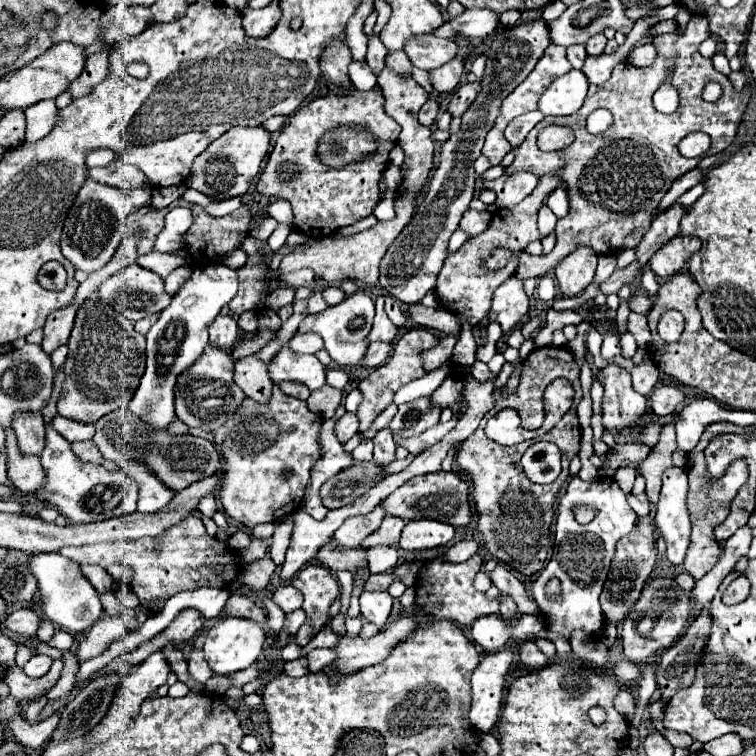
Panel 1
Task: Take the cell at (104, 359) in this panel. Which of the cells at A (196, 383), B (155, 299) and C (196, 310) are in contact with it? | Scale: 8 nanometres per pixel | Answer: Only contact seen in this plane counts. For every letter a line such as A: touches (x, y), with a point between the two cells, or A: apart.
A: apart
B: touches (113, 309)
C: touches (143, 372)

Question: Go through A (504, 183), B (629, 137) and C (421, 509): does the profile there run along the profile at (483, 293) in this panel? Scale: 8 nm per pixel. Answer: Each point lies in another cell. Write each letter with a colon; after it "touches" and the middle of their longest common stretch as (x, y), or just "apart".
A: touches (527, 196)
B: touches (553, 175)
C: apart

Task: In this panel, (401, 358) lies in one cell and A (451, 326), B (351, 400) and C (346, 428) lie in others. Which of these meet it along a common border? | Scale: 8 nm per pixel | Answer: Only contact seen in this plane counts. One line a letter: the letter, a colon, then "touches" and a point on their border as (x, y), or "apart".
A: touches (427, 327)
B: touches (362, 397)
C: touches (359, 421)

